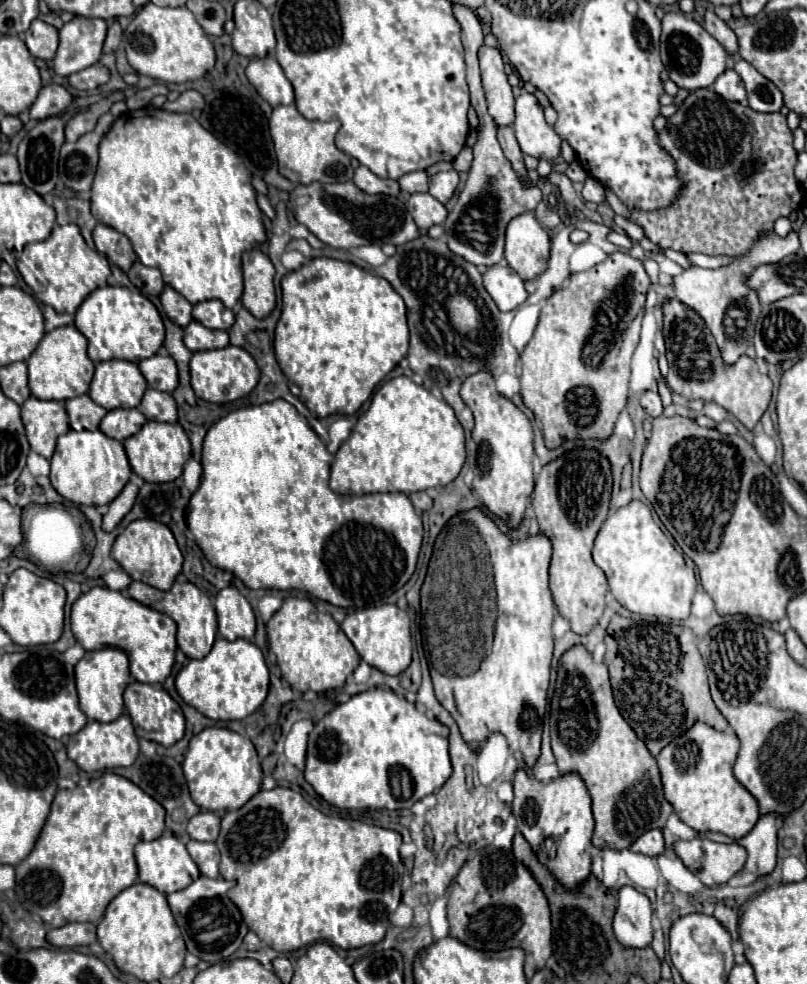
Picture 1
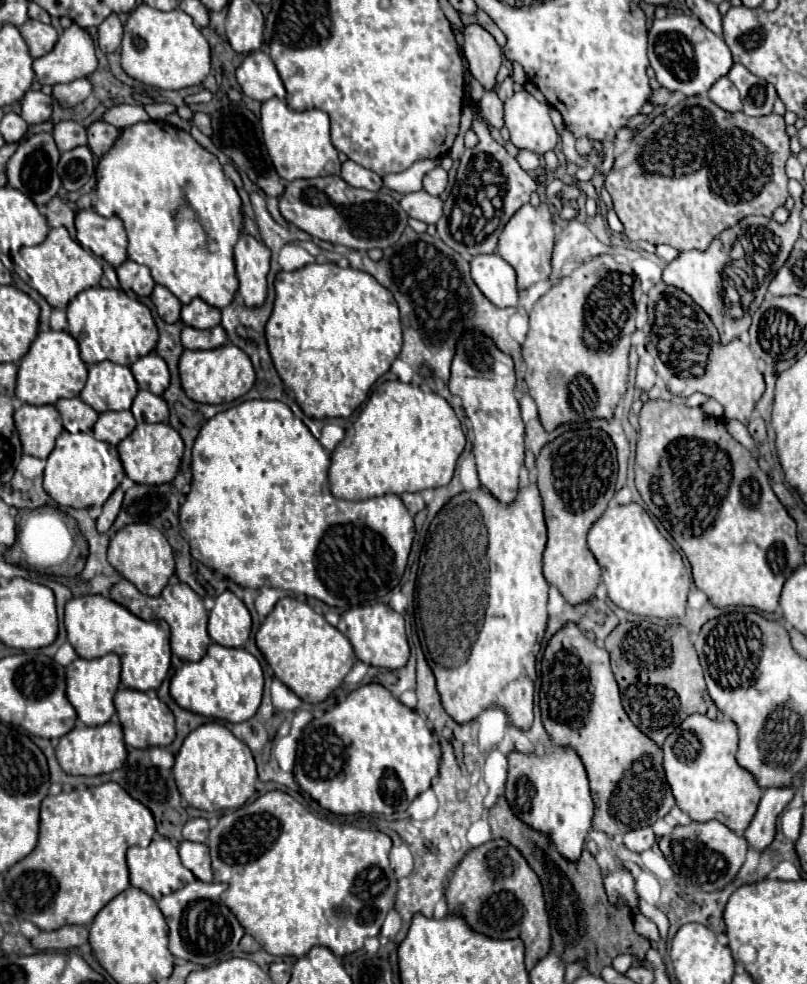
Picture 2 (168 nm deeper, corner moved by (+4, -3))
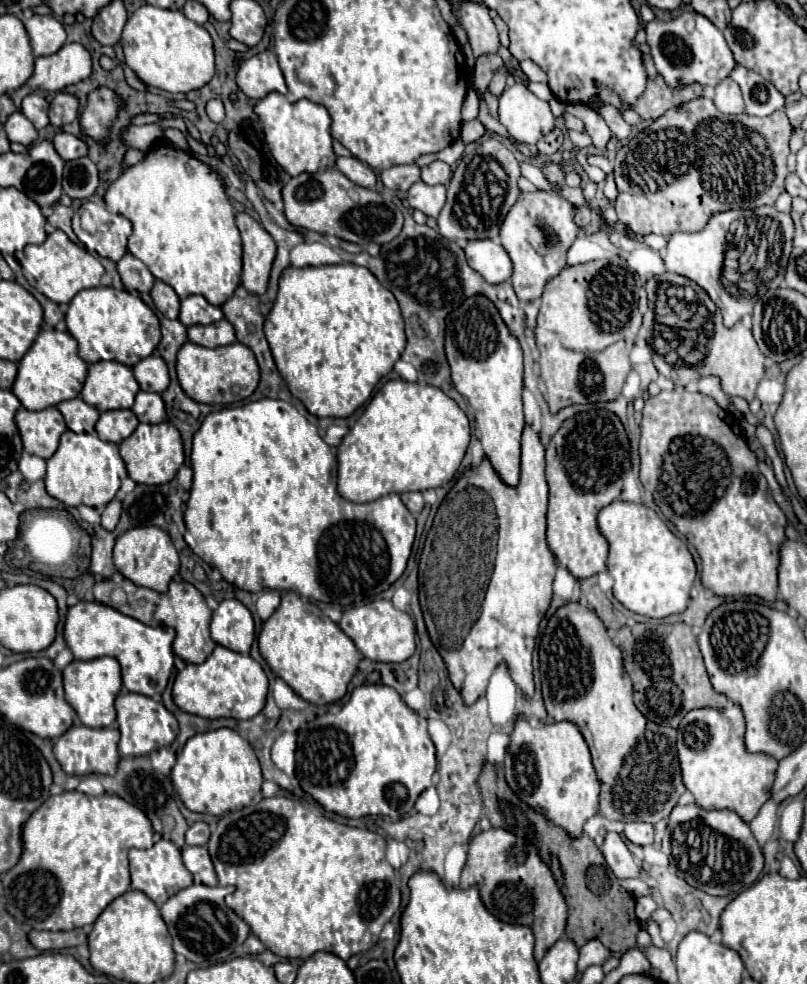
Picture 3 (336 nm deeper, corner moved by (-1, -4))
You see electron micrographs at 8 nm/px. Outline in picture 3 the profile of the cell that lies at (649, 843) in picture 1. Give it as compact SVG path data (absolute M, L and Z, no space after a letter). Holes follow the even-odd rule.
M628 822L624 826L624 834L630 842L640 846L648 846L654 842L654 826L648 822Z

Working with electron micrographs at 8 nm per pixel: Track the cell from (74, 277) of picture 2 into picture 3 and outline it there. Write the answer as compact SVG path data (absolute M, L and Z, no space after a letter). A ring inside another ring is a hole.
M62 230L52 232L44 244L26 246L20 264L24 272L34 278L34 286L56 304L68 304L76 292L98 286L100 276L104 274L104 266L92 254L88 254L86 248L74 244Z

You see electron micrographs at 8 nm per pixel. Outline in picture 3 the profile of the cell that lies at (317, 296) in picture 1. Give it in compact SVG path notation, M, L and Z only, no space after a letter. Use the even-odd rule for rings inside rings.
M288 266L280 276L280 290L270 314L264 320L264 334L270 344L274 362L286 380L294 398L298 398L310 414L346 418L356 412L372 396L374 386L386 376L406 346L404 320L392 292L388 292L376 276L364 266Z

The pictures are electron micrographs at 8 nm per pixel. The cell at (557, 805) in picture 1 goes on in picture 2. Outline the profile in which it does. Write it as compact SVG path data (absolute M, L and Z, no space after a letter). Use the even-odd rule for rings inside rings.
M559 747L543 757L537 757L535 753L509 753L505 799L509 801L509 807L519 821L535 831L547 833L555 849L567 861L579 861L587 833L591 829L593 799L589 793L585 767L573 749Z

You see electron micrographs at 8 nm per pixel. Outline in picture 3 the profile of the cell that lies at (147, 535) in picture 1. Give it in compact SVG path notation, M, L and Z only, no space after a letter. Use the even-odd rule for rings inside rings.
M140 526L140 528L132 528L132 530L124 532L116 540L114 564L120 570L120 574L124 578L132 580L136 586L152 588L156 592L166 592L168 582L178 572L180 560L178 560L178 552L172 544L168 532L164 532L162 528L156 528L156 526Z

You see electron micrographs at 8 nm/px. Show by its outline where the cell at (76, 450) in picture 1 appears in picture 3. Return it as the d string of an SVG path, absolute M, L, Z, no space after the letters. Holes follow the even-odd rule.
M66 430L60 438L56 454L48 460L44 482L48 494L68 506L86 504L102 510L116 496L122 478L126 478L126 466L114 442L104 442L98 436L86 432L76 434L72 430Z

